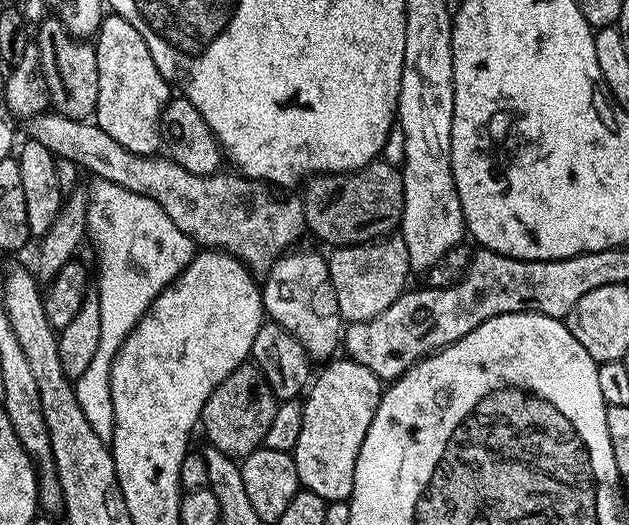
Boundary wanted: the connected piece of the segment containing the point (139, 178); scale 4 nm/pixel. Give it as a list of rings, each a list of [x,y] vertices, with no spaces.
[[[47,110],[41,116],[33,116],[28,122],[28,128],[30,128],[29,139],[40,142],[42,146],[48,146],[48,150],[55,157],[70,160],[85,171],[87,168],[90,172],[96,172],[94,174],[99,179],[116,182],[124,186],[124,190],[151,196],[164,210],[164,214],[168,214],[168,218],[172,218],[172,222],[176,222],[176,226],[180,226],[180,230],[184,230],[184,234],[188,234],[195,245],[206,250],[226,252],[241,260],[251,273],[269,273],[279,257],[287,255],[295,247],[293,244],[302,235],[307,235],[306,209],[301,199],[270,200],[269,194],[261,188],[263,187],[261,183],[241,174],[233,174],[234,176],[192,174],[165,155],[142,156],[139,152],[128,150],[120,142],[116,142],[116,138],[108,138],[108,134],[104,134],[104,130],[100,130],[97,123],[72,120],[53,110]]]

